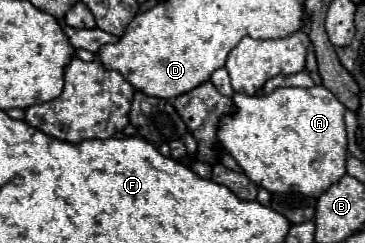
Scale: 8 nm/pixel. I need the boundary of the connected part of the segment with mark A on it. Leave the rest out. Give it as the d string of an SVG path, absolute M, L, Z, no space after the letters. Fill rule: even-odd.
M322 84L314 88L276 88L274 92L260 96L236 92L232 96L232 104L236 104L234 112L224 114L218 122L218 142L230 152L242 172L260 188L266 188L274 194L294 190L318 198L322 192L328 190L328 186L336 184L346 174L346 108Z

